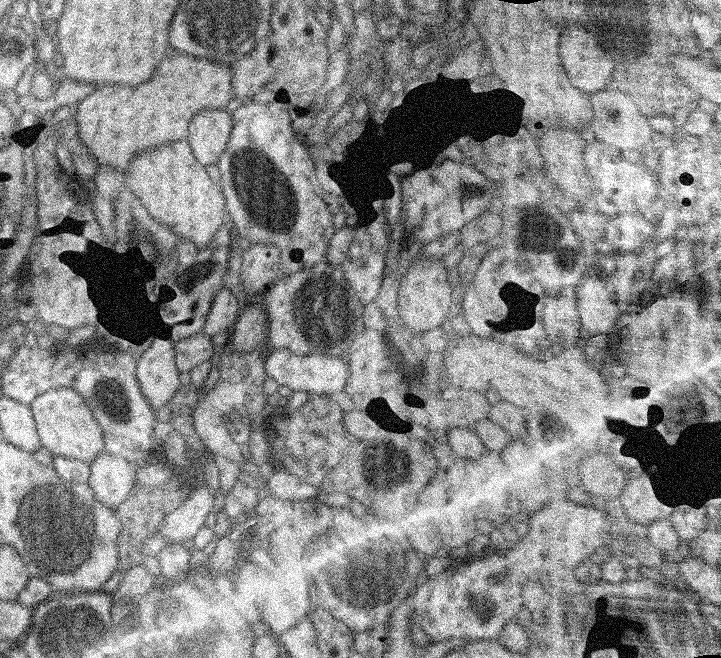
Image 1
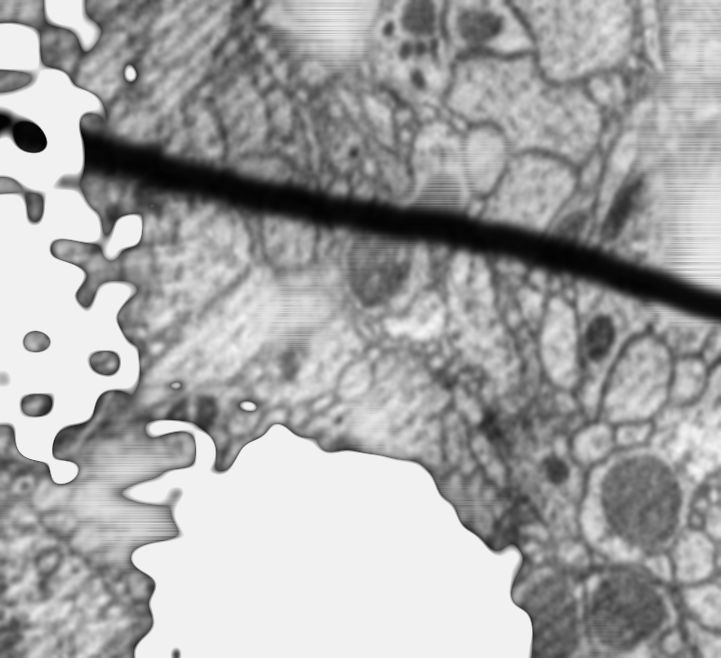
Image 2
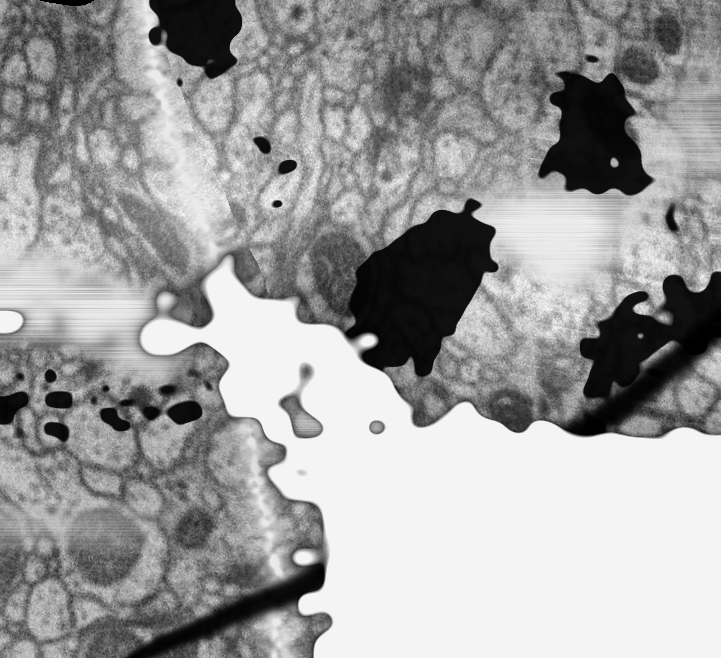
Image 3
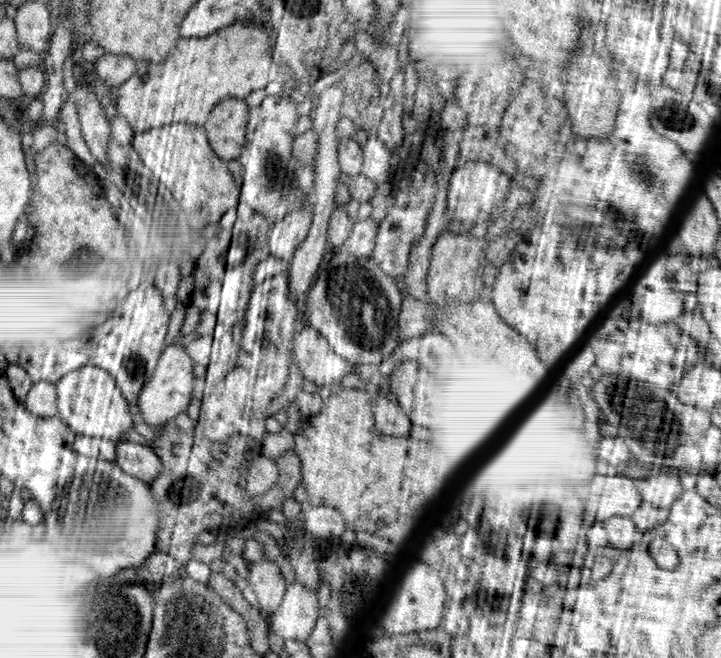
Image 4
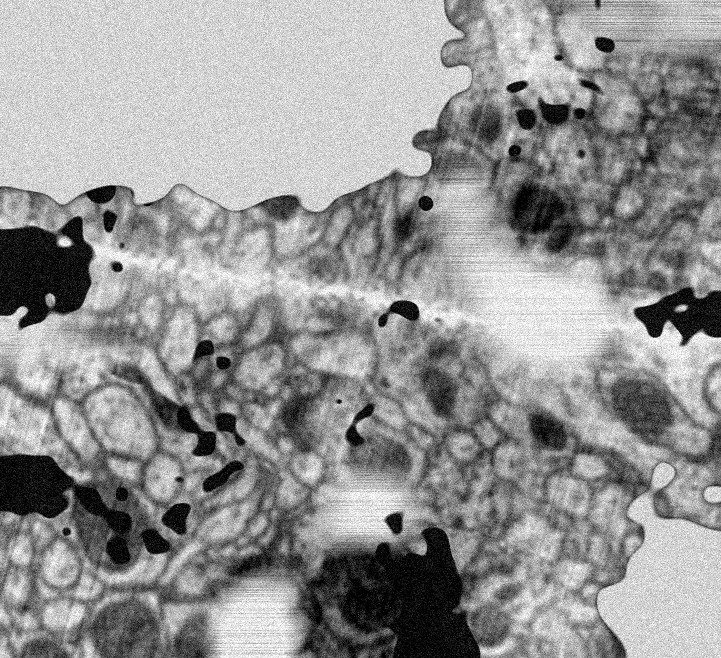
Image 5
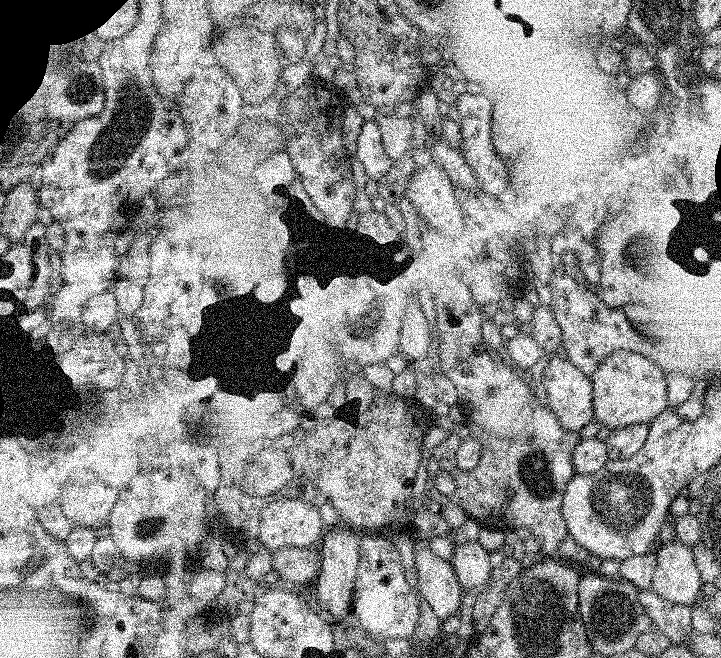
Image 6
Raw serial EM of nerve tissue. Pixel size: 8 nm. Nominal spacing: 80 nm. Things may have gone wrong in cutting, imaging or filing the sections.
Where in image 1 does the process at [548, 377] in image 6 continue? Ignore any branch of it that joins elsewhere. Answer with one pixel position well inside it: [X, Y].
[157, 375]

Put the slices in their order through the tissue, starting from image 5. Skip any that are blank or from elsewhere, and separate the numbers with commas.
5, 1, 2, 4, 3, 6

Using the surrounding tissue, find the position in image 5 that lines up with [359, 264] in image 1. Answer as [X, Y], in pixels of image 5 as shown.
[355, 243]

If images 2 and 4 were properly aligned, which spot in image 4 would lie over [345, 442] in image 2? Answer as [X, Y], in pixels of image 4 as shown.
[409, 479]

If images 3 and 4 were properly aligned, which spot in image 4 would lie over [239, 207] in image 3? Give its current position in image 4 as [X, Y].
[250, 236]

